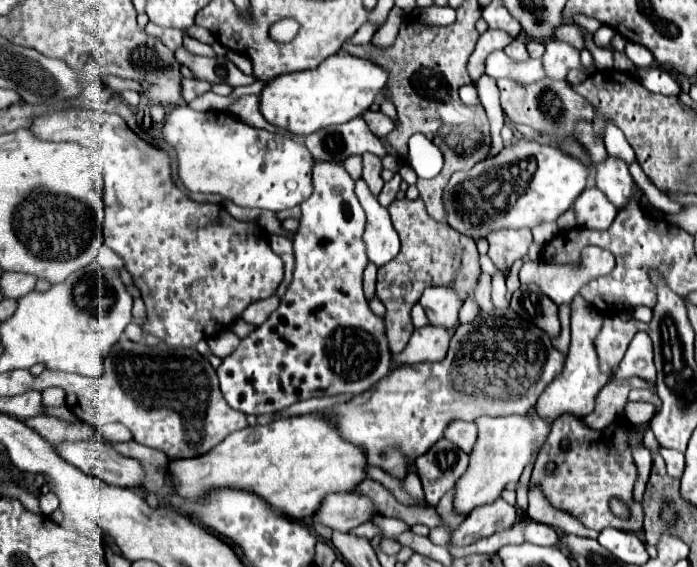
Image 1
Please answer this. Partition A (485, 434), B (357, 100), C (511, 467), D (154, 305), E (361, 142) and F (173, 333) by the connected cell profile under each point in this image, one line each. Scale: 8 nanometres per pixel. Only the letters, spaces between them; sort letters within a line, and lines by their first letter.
A C
B
D F
E

